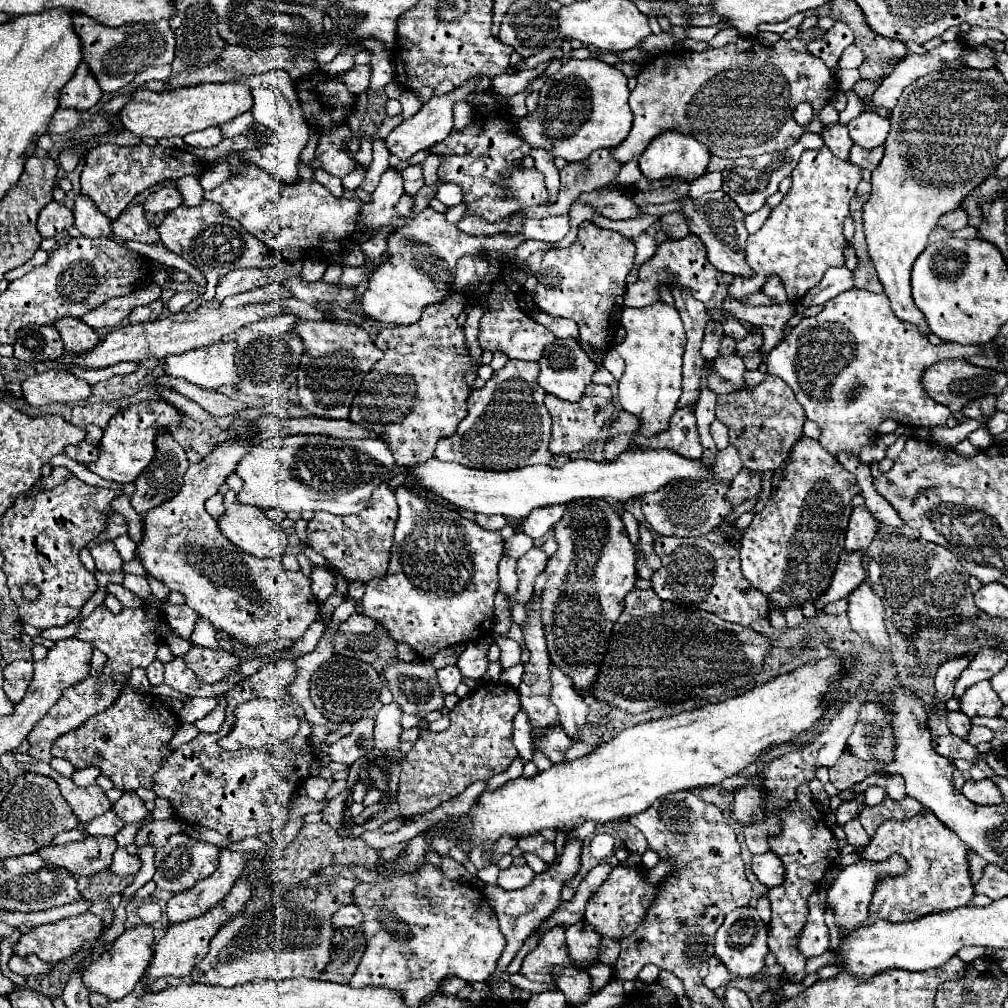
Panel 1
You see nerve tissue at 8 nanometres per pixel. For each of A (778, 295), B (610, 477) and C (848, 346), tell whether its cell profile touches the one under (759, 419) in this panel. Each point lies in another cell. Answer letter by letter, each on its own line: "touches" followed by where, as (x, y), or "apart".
A: apart
B: touches (738, 454)
C: touches (792, 392)

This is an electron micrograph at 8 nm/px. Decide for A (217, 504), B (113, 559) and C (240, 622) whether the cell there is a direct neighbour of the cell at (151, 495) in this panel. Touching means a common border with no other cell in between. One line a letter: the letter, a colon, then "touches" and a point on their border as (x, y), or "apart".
A: apart
B: apart
C: touches (173, 496)

